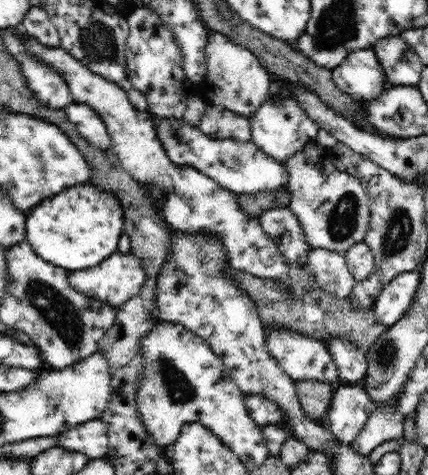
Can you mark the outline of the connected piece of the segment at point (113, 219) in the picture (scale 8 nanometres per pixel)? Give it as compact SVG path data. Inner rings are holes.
M92 183L74 185L26 212L25 240L46 262L69 271L82 270L118 251L123 222L122 205L111 191L98 190Z

